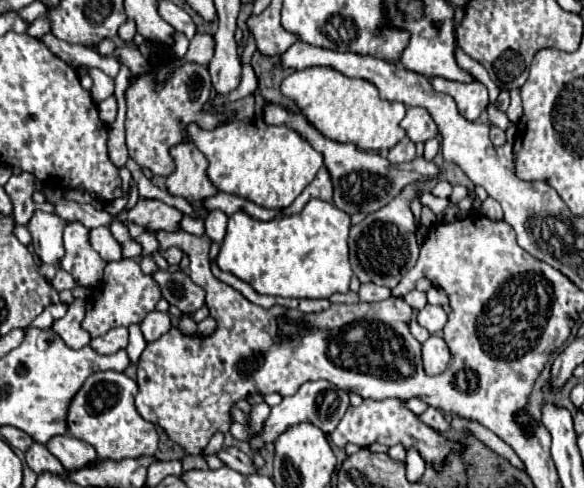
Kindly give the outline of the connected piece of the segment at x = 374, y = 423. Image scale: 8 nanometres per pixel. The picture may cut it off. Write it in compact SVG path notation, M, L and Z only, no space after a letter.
M363 399L361 405L349 407L337 429L329 435L331 441L337 447L345 447L347 443L355 443L359 447L369 447L371 443L383 443L387 447L401 443L405 449L415 447L425 461L431 461L435 465L443 463L445 455L451 451L459 449L455 443L449 443L441 435L437 435L429 425L423 425L419 417L405 407L403 399L383 399L383 401L373 401L373 399Z

